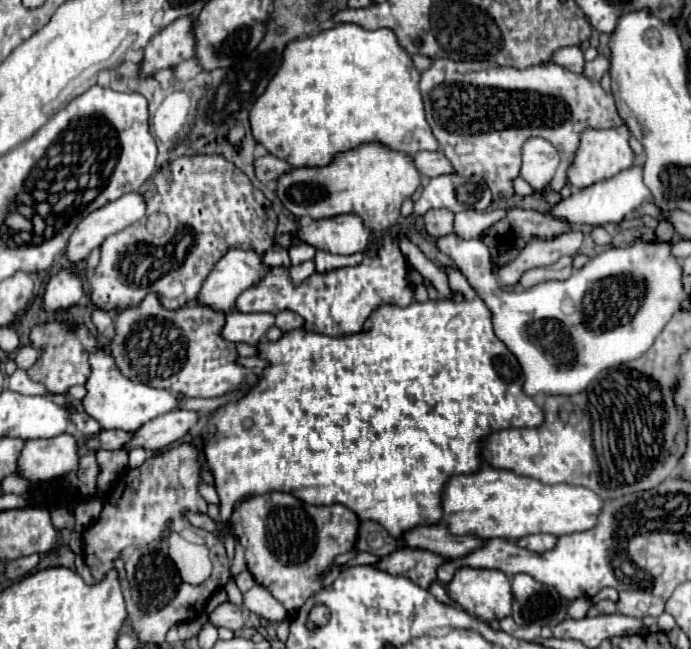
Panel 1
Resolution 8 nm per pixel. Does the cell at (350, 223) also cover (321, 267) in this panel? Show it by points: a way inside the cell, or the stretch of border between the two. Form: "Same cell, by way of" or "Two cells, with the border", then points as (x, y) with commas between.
Two cells, with the border (317, 250), (342, 255), (353, 255), (354, 253), (366, 254)

